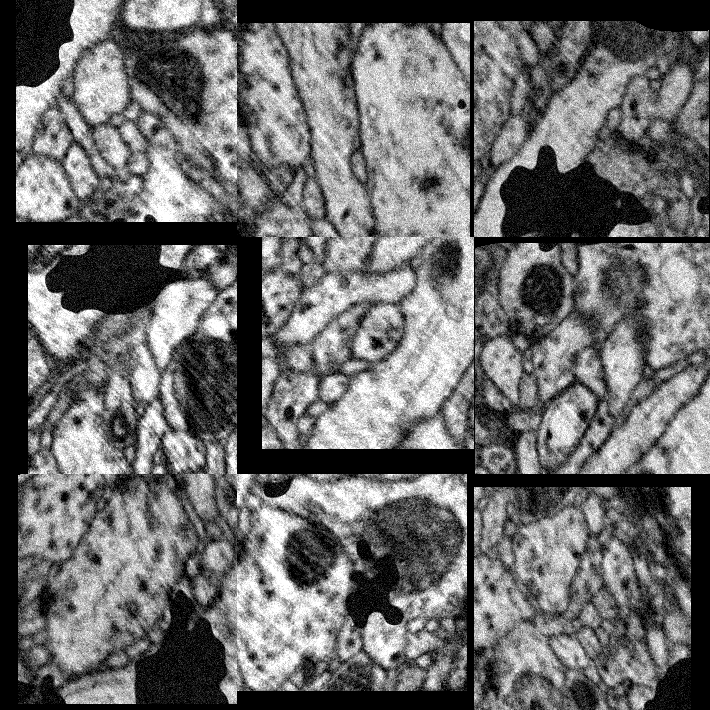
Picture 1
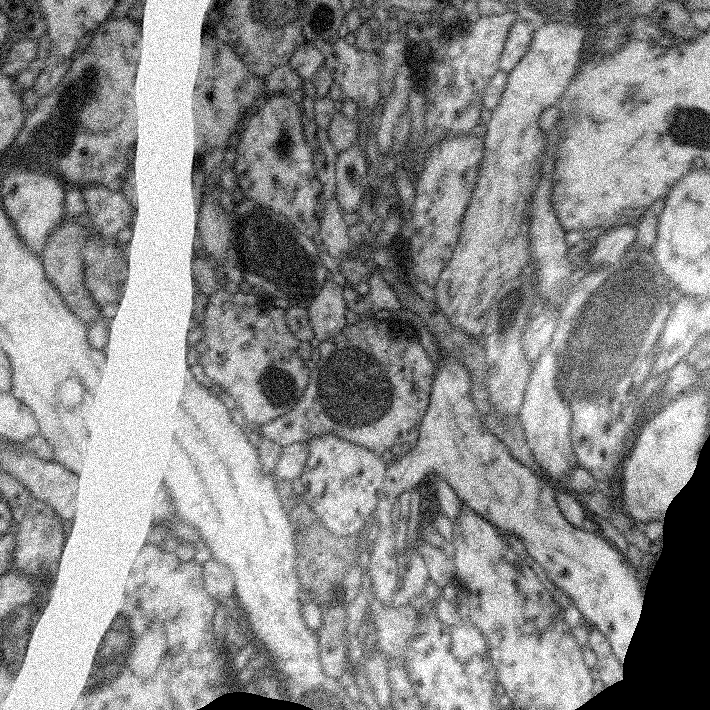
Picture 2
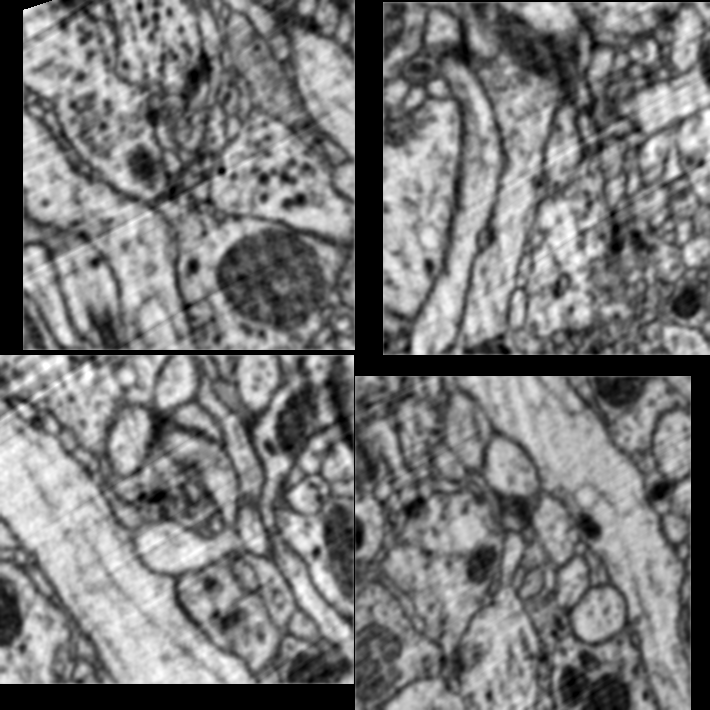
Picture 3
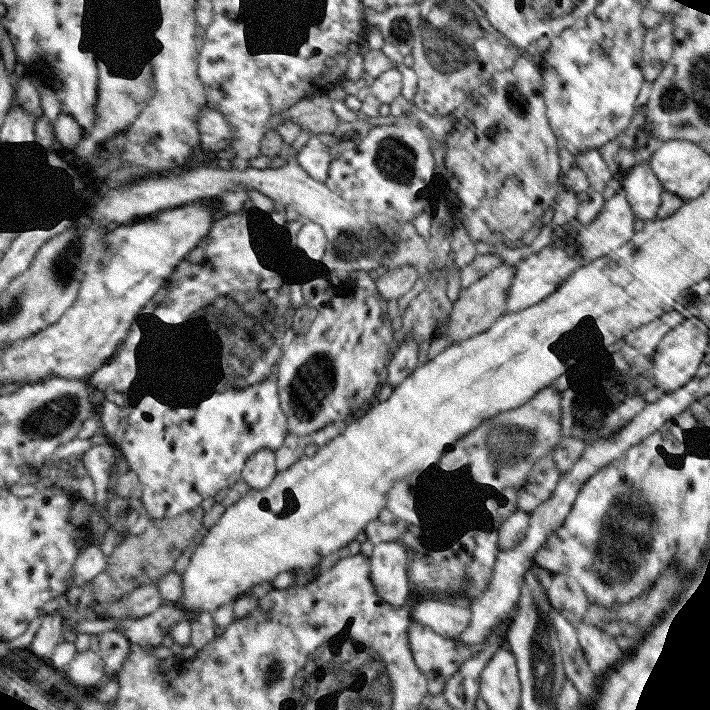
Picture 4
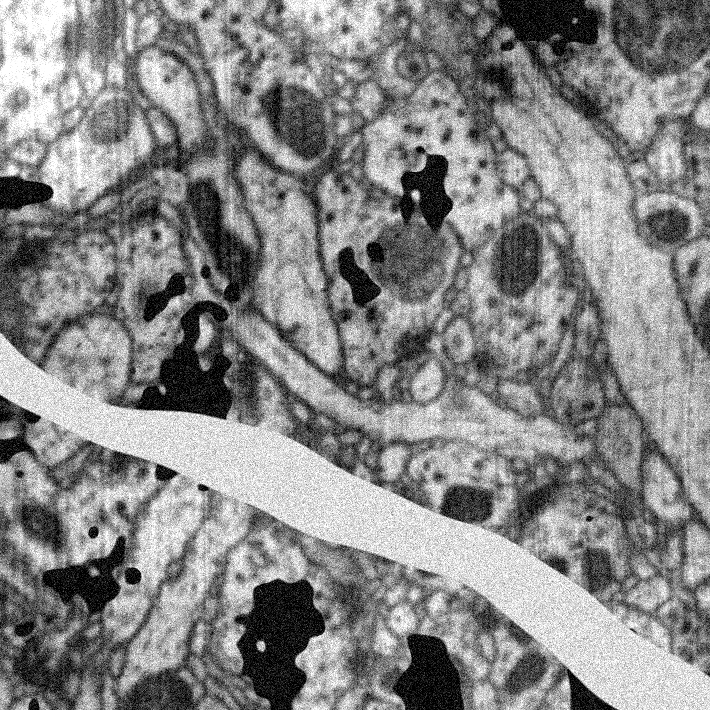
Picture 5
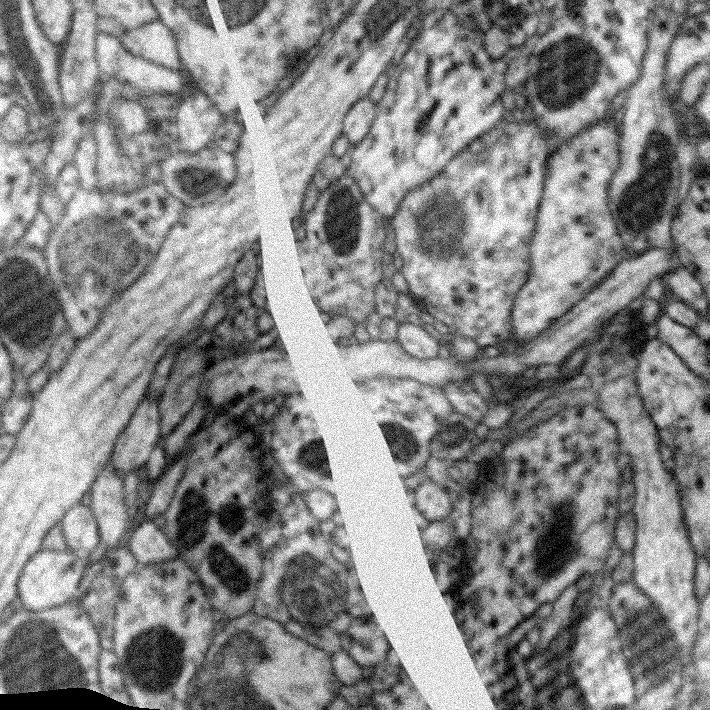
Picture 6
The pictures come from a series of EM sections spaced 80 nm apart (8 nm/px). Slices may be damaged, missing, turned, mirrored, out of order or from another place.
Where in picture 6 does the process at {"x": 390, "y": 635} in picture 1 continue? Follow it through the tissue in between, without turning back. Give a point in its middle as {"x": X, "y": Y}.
{"x": 416, "y": 342}

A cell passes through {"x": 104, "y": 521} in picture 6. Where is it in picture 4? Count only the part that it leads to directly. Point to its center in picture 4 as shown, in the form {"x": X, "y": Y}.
{"x": 613, "y": 228}

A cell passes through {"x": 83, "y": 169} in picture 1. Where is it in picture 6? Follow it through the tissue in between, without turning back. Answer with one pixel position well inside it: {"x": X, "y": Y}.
{"x": 81, "y": 536}

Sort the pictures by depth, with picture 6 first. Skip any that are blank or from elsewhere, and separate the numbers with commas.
6, 5, 4, 3, 2, 1

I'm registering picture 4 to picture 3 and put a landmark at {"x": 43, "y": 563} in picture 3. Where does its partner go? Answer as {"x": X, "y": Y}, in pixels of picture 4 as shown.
{"x": 323, "y": 448}

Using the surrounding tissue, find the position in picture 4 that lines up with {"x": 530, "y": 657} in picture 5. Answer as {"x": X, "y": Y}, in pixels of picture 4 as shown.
{"x": 515, "y": 113}

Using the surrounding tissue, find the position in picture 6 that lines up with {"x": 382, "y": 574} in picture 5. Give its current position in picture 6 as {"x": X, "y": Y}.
{"x": 457, "y": 459}

